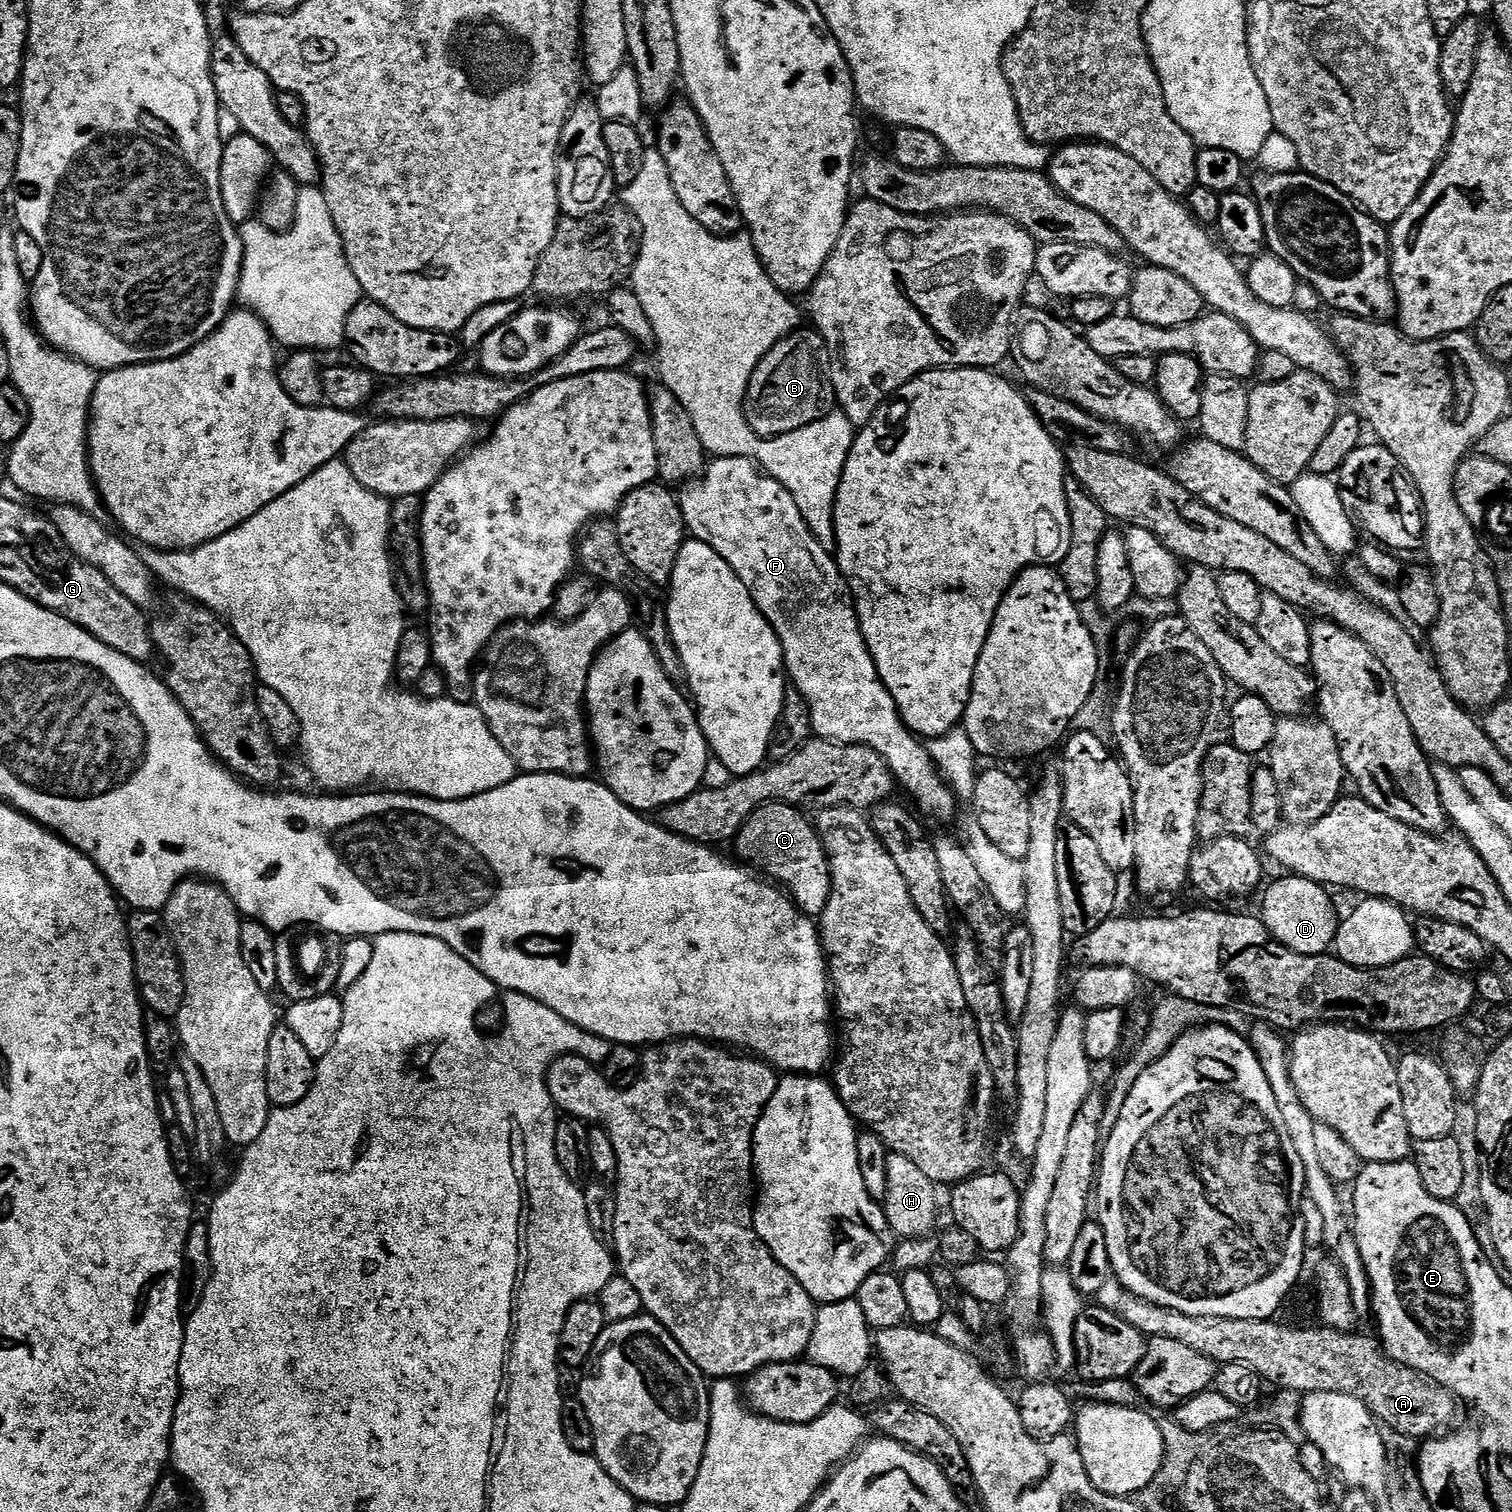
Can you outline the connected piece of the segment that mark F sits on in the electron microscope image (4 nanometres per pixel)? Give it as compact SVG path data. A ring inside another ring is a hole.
M721 456L713 459L705 467L699 478L685 483L679 489L678 499L680 501L680 509L684 515L685 529L695 539L709 544L735 570L738 578L742 578L746 590L750 590L750 594L754 598L754 602L758 606L760 613L768 619L770 626L775 630L776 636L779 638L780 645L782 646L787 679L803 694L810 706L813 733L821 740L835 740L837 744L861 744L867 748L873 748L885 760L888 767L892 769L892 774L896 778L897 785L901 789L904 787L908 790L909 794L916 799L917 806L926 815L937 816L940 820L950 819L956 812L956 804L958 805L957 797L954 795L948 780L940 775L940 770L936 767L936 763L932 761L932 756L928 752L927 747L904 725L904 719L901 718L900 711L896 708L894 698L886 690L884 683L880 681L880 675L874 666L874 658L866 646L864 635L860 629L860 619L856 617L856 605L852 599L852 592L848 588L848 582L844 579L844 575L841 574L840 566L836 563L833 553L821 546L816 535L810 530L810 526L802 518L802 510L798 510L798 502L794 502L790 490L786 490L786 486L782 486L774 477L761 471L751 460L744 460L741 456Z

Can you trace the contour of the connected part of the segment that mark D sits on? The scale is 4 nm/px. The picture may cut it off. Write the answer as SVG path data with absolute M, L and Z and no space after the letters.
M1291 874L1281 877L1263 889L1265 892L1262 896L1262 908L1258 910L1260 919L1268 933L1280 945L1294 953L1307 956L1325 955L1334 945L1340 923L1340 916L1327 893L1329 891L1312 879Z

